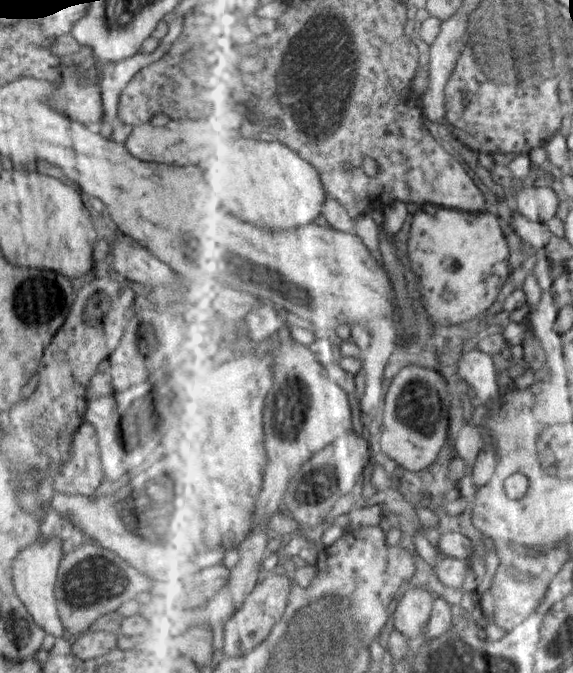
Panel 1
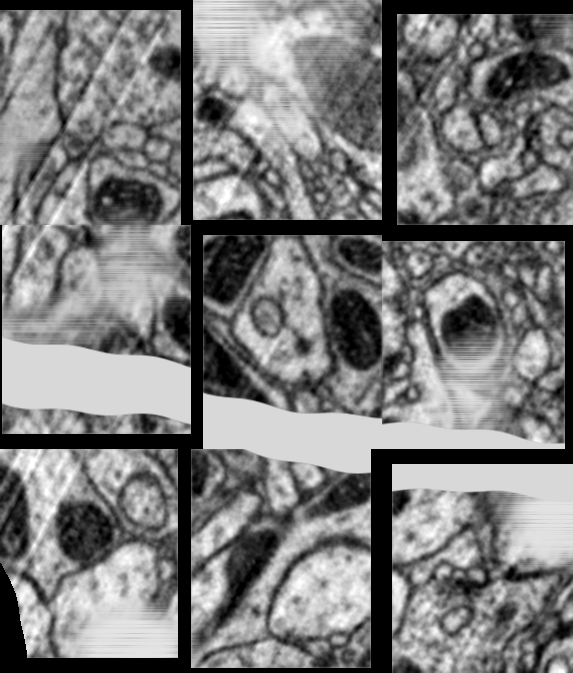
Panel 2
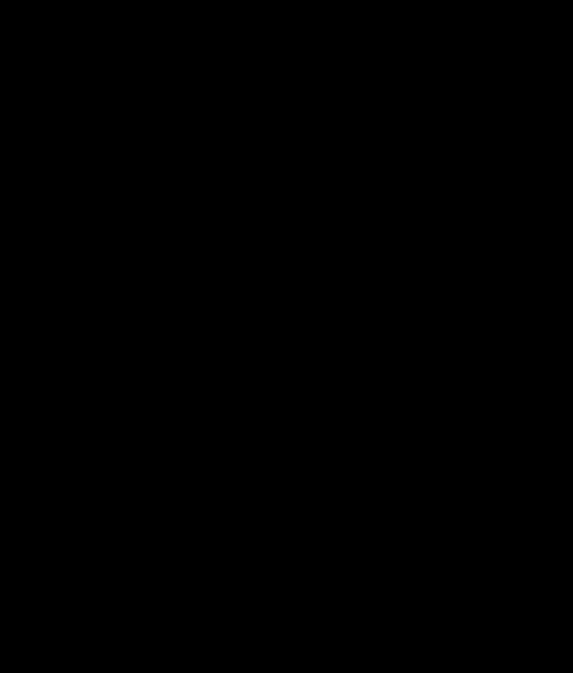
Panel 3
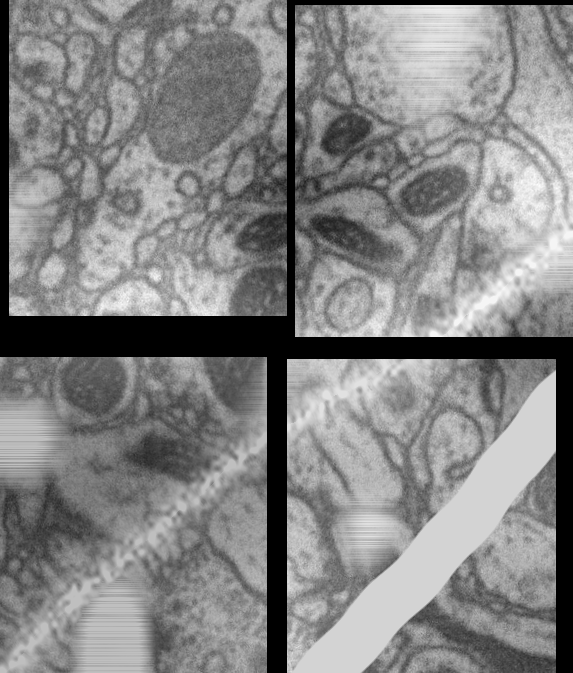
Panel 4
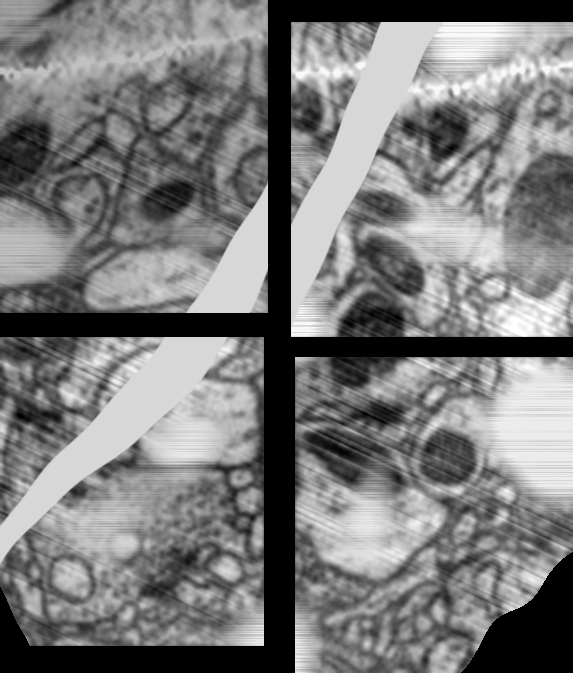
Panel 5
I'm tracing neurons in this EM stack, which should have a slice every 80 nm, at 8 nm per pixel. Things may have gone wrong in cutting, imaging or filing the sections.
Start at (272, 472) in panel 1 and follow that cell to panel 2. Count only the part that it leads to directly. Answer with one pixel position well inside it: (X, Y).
(372, 330)

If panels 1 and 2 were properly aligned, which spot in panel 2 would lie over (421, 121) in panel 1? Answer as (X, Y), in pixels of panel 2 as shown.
(510, 659)

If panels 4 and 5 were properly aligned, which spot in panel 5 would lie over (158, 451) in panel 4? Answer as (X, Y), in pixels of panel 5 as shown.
(361, 462)

